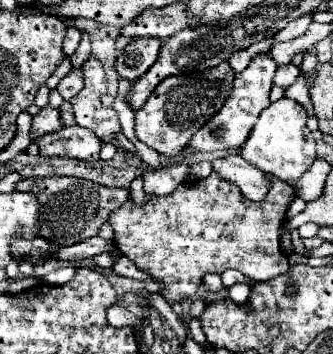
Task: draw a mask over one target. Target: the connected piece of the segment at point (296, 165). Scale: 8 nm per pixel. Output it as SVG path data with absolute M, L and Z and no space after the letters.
M282 97L280 101L270 103L270 107L260 113L260 119L246 143L240 147L240 155L260 171L276 175L278 179L294 185L316 159L316 139L312 137L306 121L308 113L298 101Z

